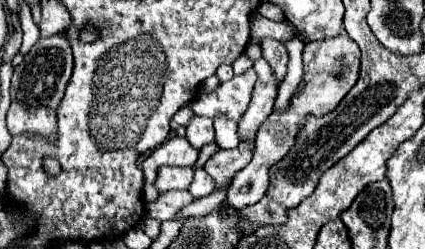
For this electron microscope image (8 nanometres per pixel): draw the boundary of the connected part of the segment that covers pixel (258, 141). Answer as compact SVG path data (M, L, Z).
M338 35L338 37L322 39L322 41L310 41L304 45L302 81L300 81L288 109L273 110L268 119L260 126L254 140L252 161L234 175L234 181L228 187L228 199L226 199L228 205L246 207L250 203L256 203L264 195L264 191L258 191L258 189L268 189L270 167L274 167L278 161L282 161L284 155L290 151L290 147L294 145L296 137L306 121L306 115L322 117L322 115L334 111L340 105L340 101L346 97L346 93L356 85L358 69L360 69L360 51L358 51L358 45L348 35Z

